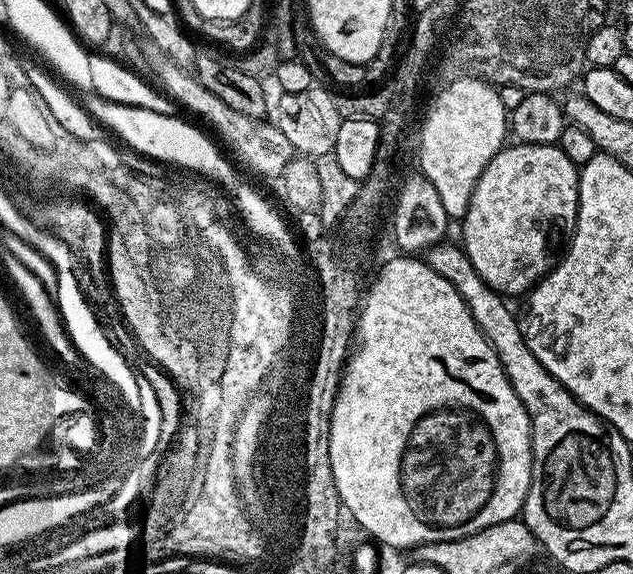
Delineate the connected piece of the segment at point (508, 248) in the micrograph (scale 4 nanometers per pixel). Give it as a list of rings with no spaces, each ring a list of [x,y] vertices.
[[[521,143],[507,144],[490,160],[488,167],[484,167],[484,171],[472,191],[468,211],[461,218],[463,223],[461,246],[465,249],[468,259],[472,259],[472,267],[476,267],[476,271],[480,271],[480,279],[484,279],[484,283],[488,283],[488,287],[492,287],[497,293],[503,294],[510,299],[520,296],[521,293],[523,296],[529,294],[530,290],[558,264],[559,256],[563,252],[570,234],[574,232],[574,224],[578,218],[579,172],[579,166],[574,165],[572,159],[568,159],[568,155],[564,155],[564,151],[560,151],[557,145],[523,145]]]

